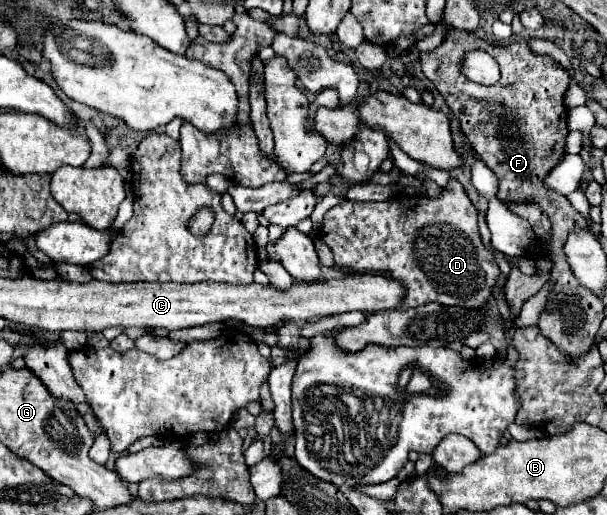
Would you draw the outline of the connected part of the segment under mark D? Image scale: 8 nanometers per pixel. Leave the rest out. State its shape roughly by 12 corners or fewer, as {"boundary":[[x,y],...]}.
{"boundary":[[459,180],[341,200],[337,266],[409,286],[399,308],[483,306],[499,266]]}

